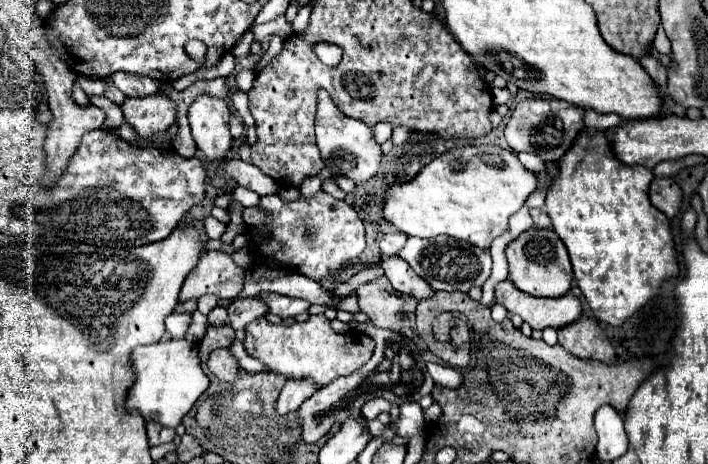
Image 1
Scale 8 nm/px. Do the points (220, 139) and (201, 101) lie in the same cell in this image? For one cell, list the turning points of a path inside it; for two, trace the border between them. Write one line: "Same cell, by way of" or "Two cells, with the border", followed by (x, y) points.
Same cell, by way of (210, 120)

